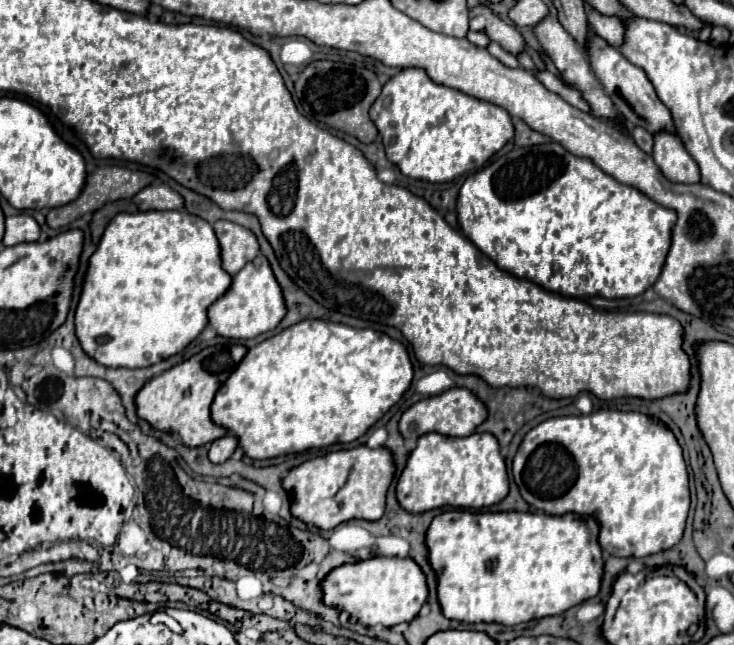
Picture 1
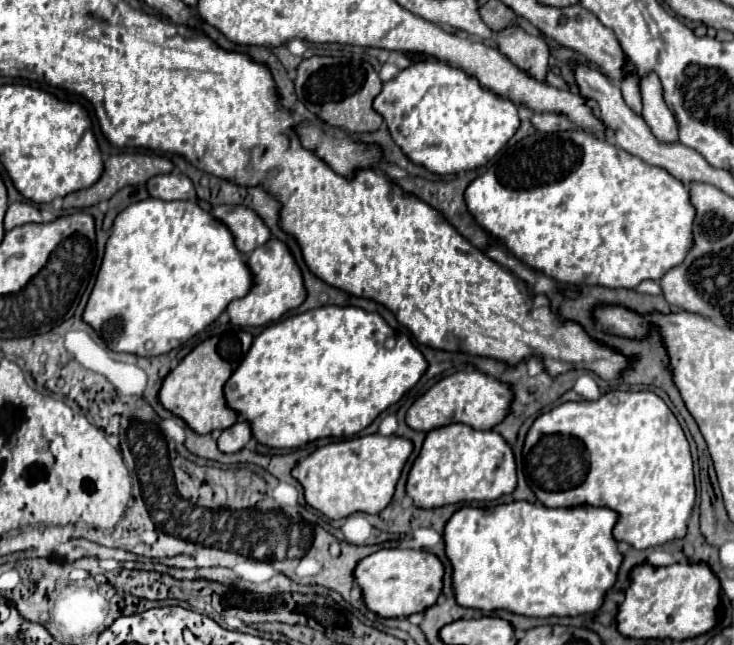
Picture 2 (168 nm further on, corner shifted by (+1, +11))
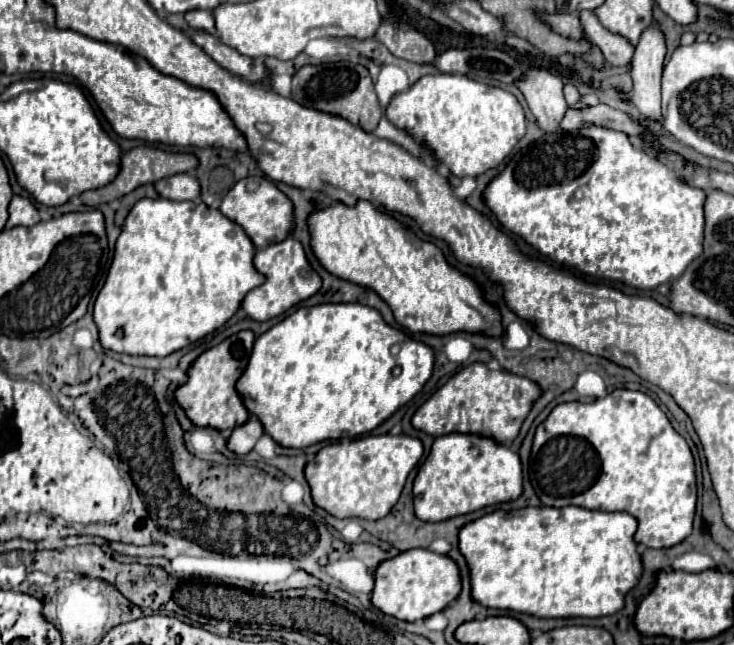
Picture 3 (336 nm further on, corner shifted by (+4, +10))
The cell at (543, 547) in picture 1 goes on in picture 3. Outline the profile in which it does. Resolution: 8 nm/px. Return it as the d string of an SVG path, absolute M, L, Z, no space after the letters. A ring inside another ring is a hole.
M538 506L538 508L522 508L522 510L494 510L490 514L484 514L482 518L468 522L460 528L458 532L458 548L462 556L466 558L468 570L470 570L470 596L474 602L486 606L486 608L498 608L498 610L514 610L538 618L598 618L598 616L608 616L618 612L624 606L624 596L626 592L636 586L640 572L642 572L642 562L640 554L636 552L636 542L634 542L634 532L636 532L636 520L628 512L602 512L602 510L586 510L578 506L566 506L566 508L548 508L548 506Z

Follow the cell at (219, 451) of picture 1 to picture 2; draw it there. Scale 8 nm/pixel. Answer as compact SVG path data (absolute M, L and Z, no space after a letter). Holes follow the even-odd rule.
M239 419L233 427L229 427L229 429L225 429L221 433L217 443L219 443L219 449L223 453L237 453L237 451L241 451L247 445L247 441L251 437L253 437L251 425L245 419Z

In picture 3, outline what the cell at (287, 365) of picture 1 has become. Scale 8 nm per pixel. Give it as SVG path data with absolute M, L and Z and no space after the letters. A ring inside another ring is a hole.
M318 304L300 307L256 338L248 366L236 390L250 414L260 418L264 432L286 448L306 448L322 440L356 438L374 430L402 404L416 396L432 374L434 352L388 326L380 312L362 304Z

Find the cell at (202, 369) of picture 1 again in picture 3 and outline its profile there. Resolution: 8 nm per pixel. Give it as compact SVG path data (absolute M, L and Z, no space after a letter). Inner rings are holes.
M250 330L240 332L240 356L238 356L238 334L222 340L220 344L212 346L210 350L202 352L192 366L188 368L188 378L184 384L180 384L174 390L174 400L178 406L186 412L186 416L192 420L196 426L208 426L216 430L226 430L226 428L236 428L242 426L248 418L248 410L244 408L238 392L236 392L236 380L244 372L250 352L254 344L254 334Z

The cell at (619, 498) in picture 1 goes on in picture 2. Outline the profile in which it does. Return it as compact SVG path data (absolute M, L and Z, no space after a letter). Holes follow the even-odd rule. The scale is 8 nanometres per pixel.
M609 391L597 401L569 401L553 407L531 425L525 437L523 459L527 483L545 507L595 505L617 511L619 521L613 529L617 541L625 541L635 549L647 549L681 539L687 533L687 521L695 505L689 441L665 401L651 391Z

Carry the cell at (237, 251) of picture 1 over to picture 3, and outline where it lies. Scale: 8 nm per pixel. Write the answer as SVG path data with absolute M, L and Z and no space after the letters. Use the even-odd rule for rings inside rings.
M252 176L238 182L222 200L220 212L232 222L240 224L258 250L282 242L292 232L292 204L268 178Z

